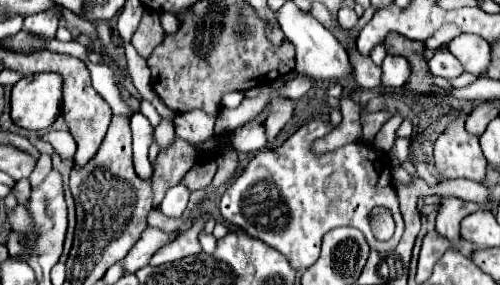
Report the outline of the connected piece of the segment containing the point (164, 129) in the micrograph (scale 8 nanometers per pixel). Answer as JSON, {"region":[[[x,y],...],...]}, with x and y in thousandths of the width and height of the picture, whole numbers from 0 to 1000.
{"region":[[[324,421],[320,442],[312,449],[308,484],[312,484],[312,505],[316,505],[320,526],[344,512],[344,505],[348,505],[348,484],[352,484],[352,470],[348,470],[348,435],[344,435],[340,421]]]}

